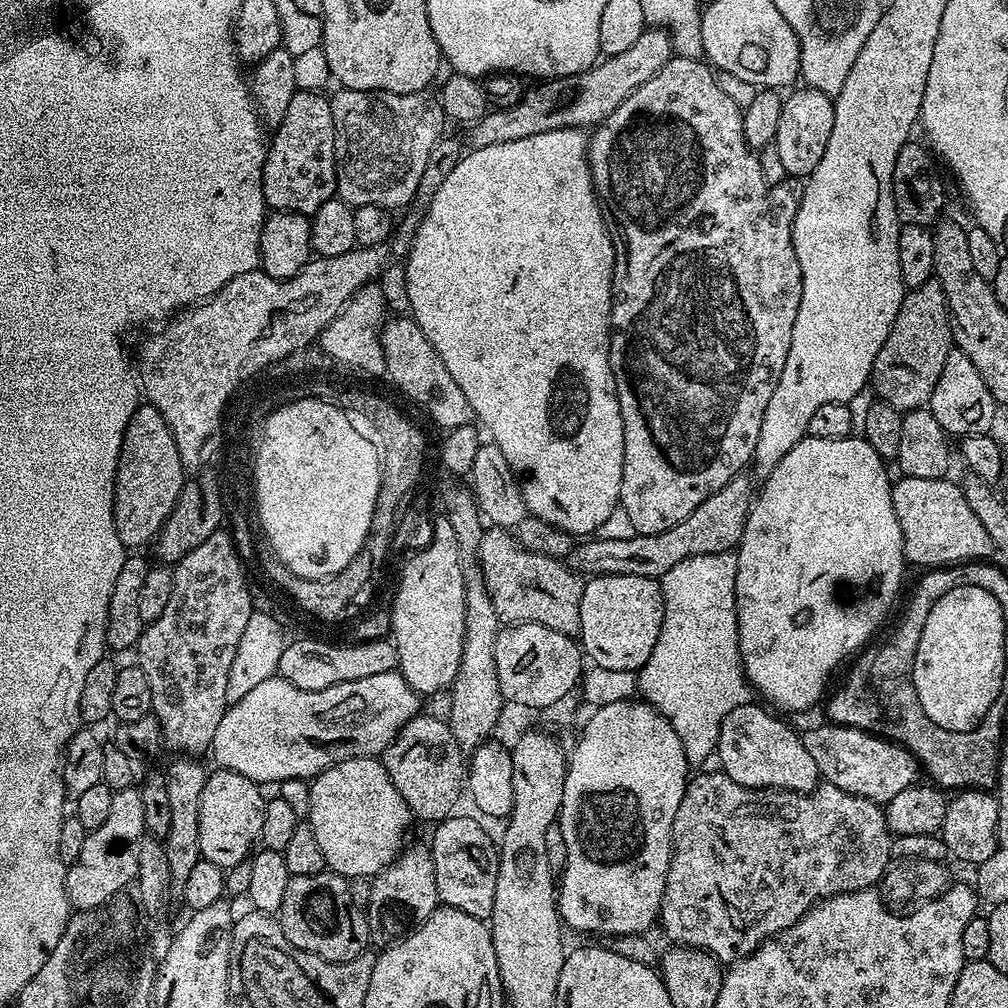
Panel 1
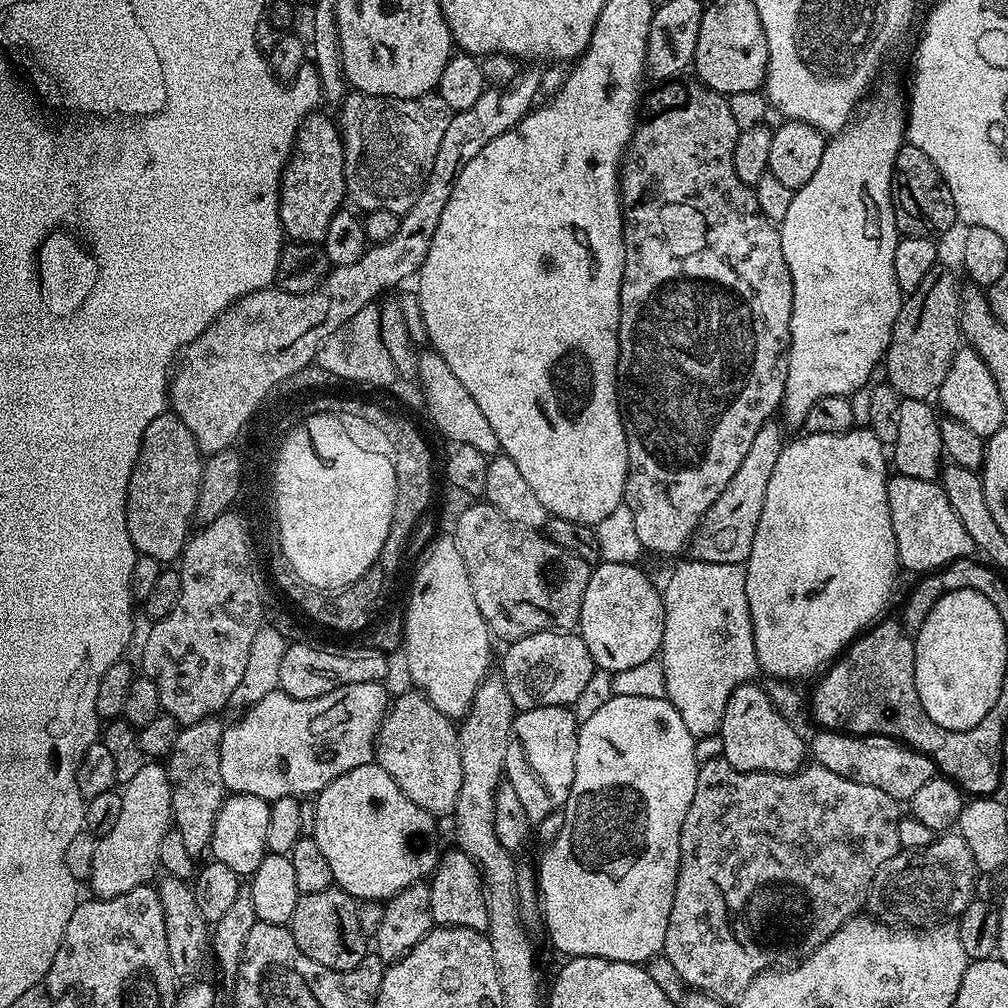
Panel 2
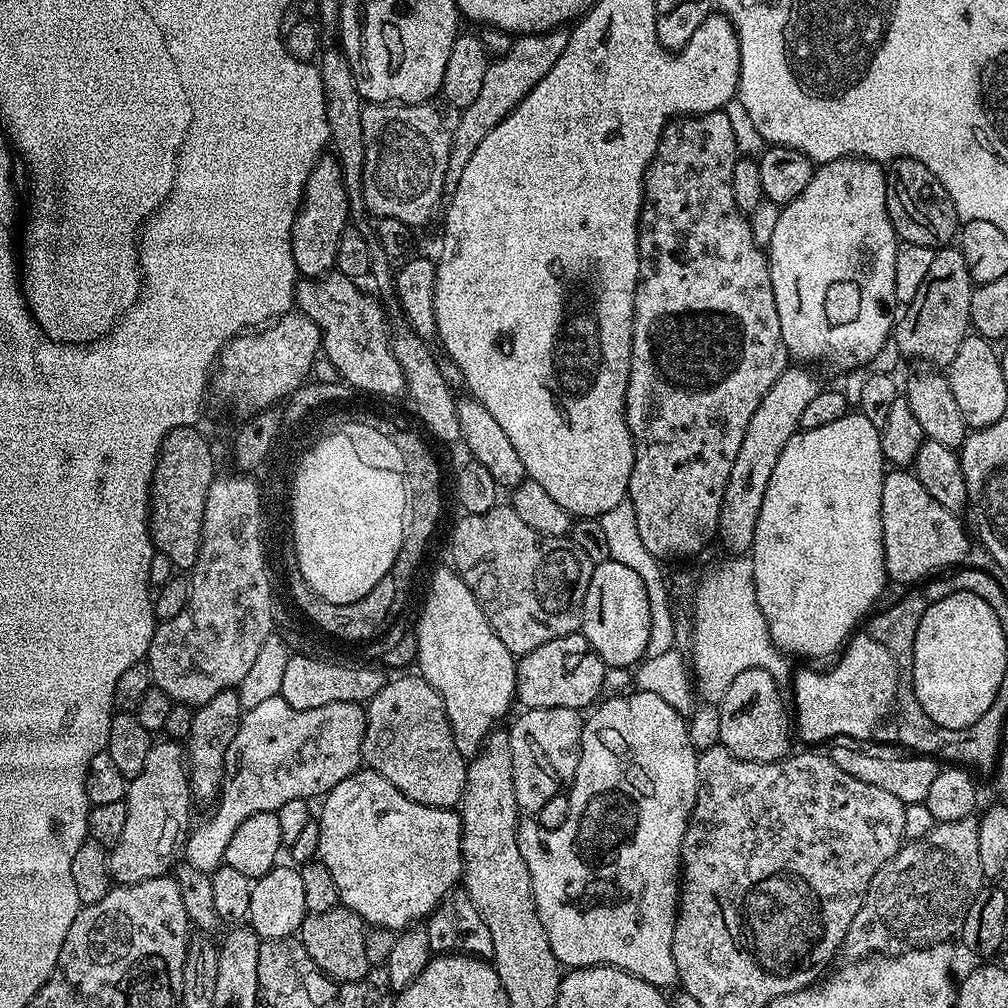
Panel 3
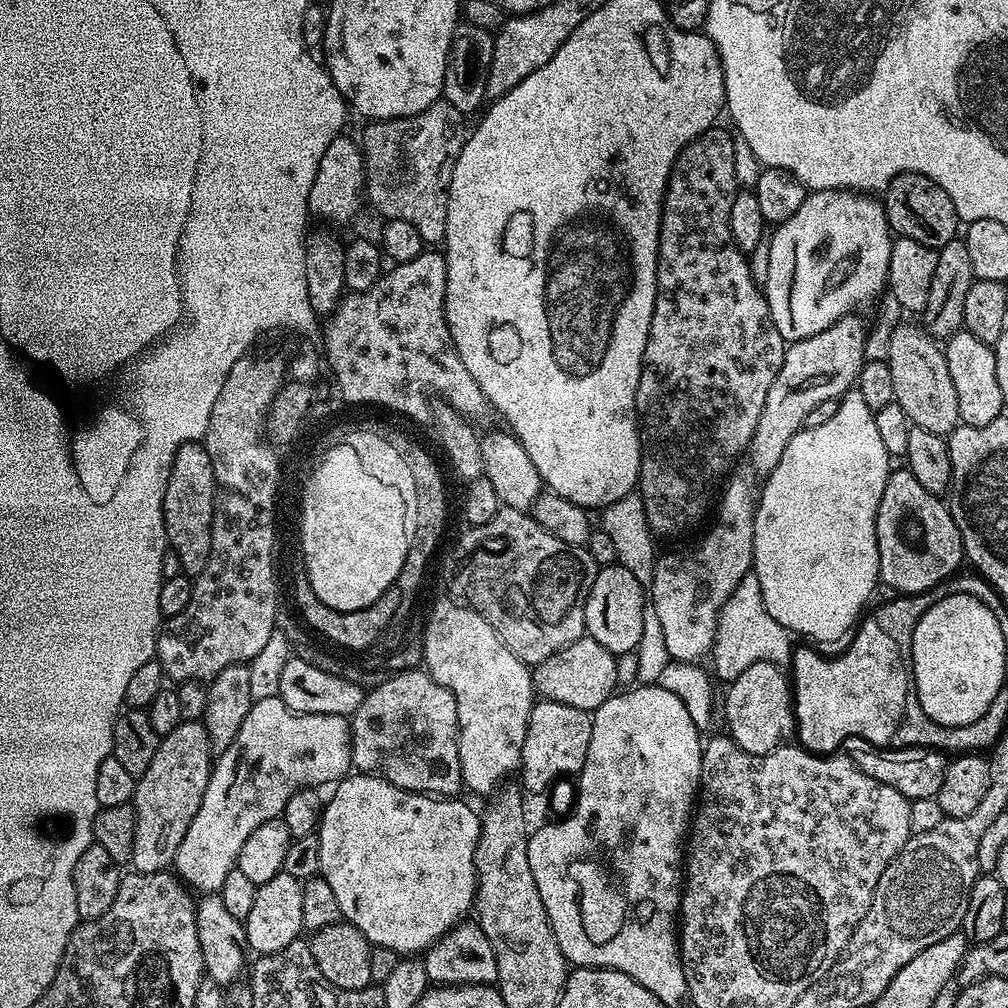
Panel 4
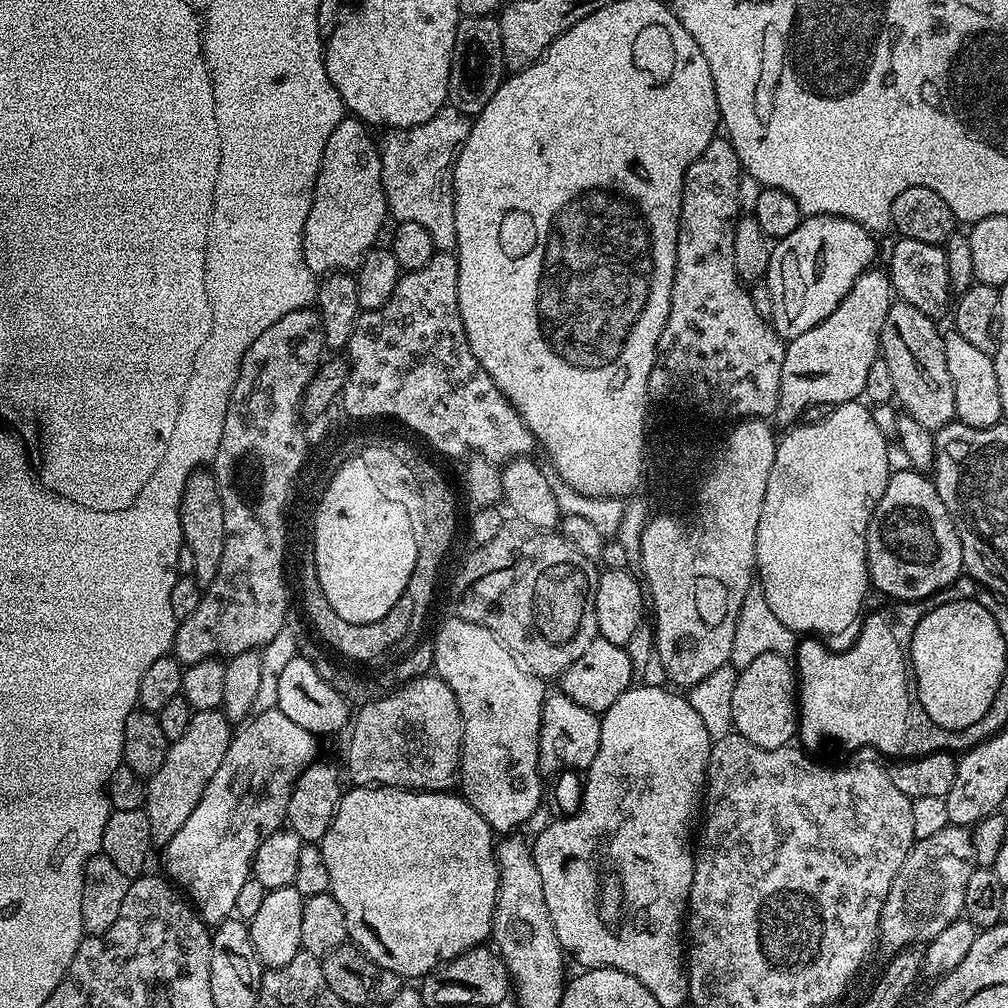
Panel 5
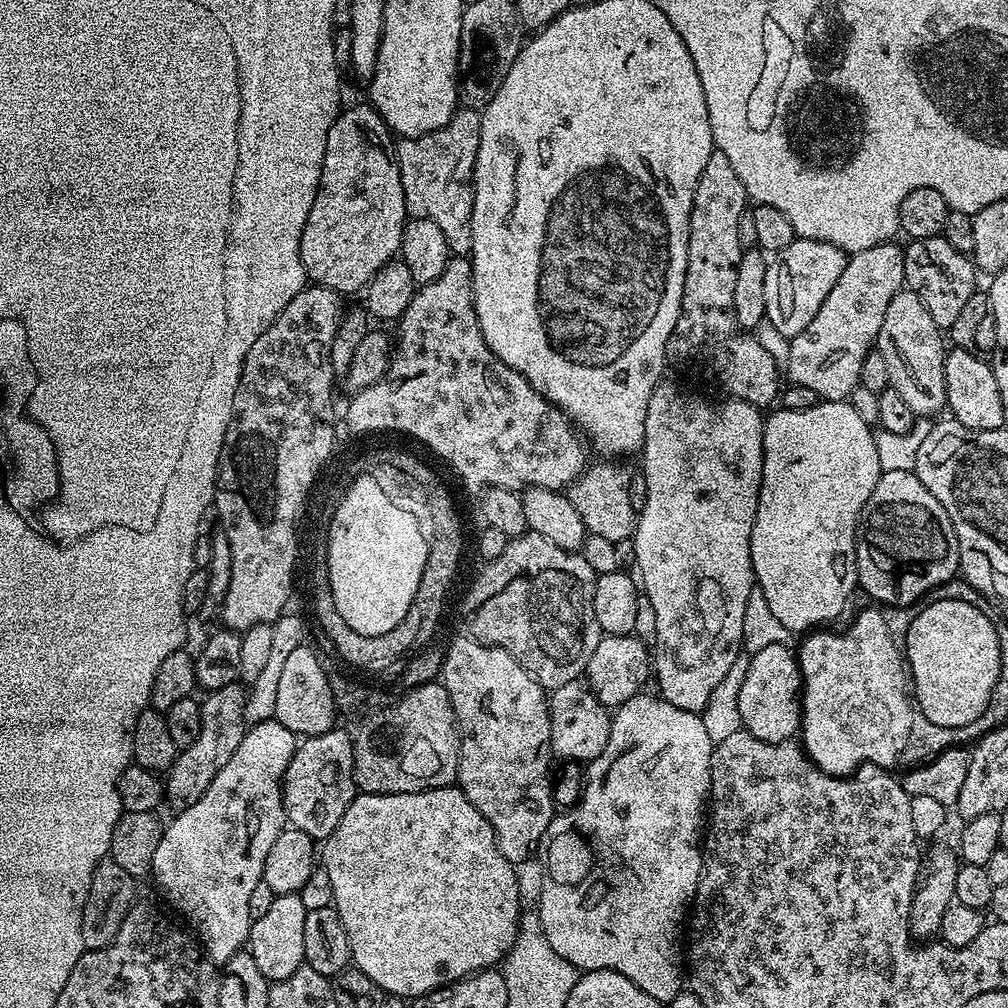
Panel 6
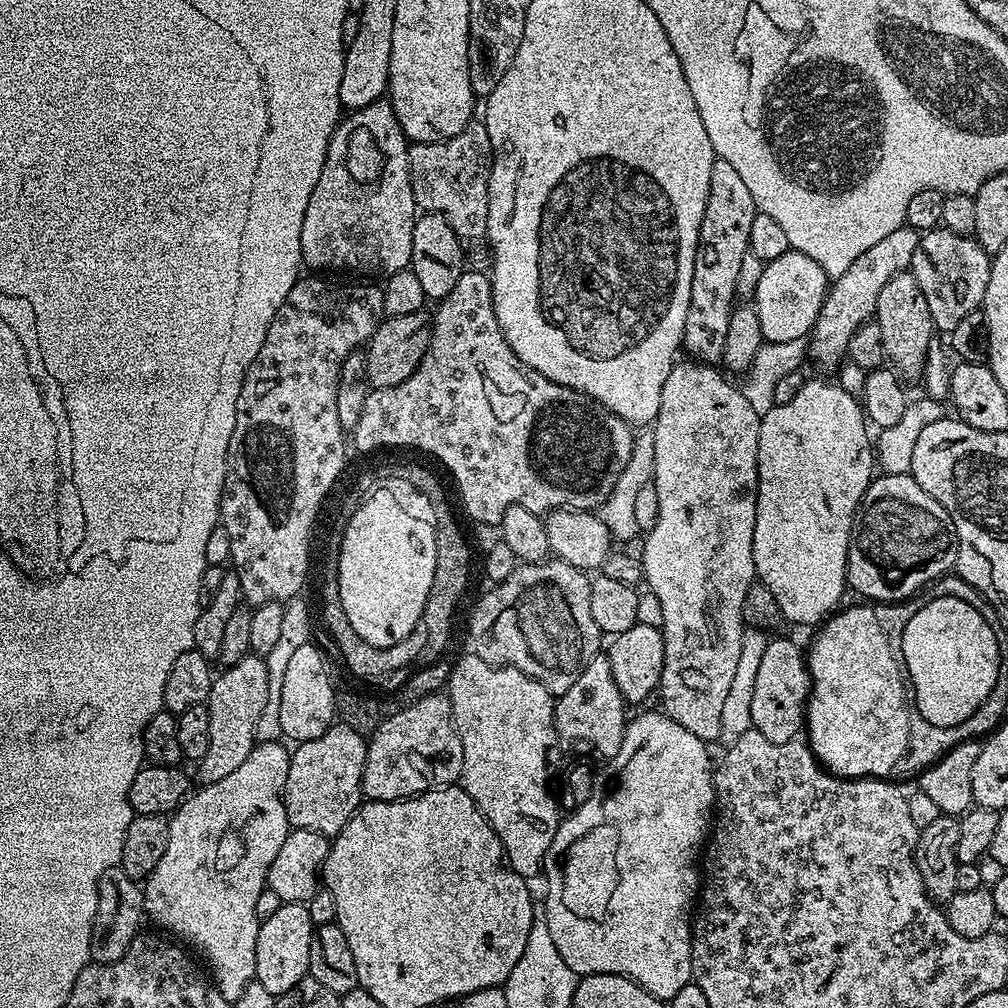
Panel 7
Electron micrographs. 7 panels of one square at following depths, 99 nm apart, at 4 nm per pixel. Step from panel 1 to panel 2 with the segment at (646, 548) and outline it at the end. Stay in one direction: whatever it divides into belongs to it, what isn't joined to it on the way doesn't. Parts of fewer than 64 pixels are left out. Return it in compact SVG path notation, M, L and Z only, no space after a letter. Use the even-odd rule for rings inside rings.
M775 419L768 420L758 430L758 435L750 445L742 466L734 473L734 478L726 482L726 490L718 494L714 506L696 525L691 541L686 548L687 555L694 560L712 562L714 565L736 565L747 563L750 550L753 549L754 530L758 530L758 518L762 518L762 502L766 502L766 482L774 474L778 454L786 443L785 429Z

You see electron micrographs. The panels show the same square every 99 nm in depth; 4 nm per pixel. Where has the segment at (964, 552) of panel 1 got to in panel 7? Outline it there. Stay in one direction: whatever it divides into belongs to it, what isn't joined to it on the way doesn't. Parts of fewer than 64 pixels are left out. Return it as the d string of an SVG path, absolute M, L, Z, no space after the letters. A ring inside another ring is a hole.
M880 474L868 485L866 494L856 511L852 526L852 540L848 544L847 587L857 592L857 597L872 602L897 602L915 596L925 585L951 573L956 563L956 531L950 514L918 482L909 475Z

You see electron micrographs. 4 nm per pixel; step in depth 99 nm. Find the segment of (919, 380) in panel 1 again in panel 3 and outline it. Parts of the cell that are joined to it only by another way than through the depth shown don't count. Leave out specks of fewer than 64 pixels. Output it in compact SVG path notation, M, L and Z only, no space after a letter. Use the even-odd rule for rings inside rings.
M945 246L934 251L934 262L918 294L903 309L904 317L894 324L894 344L904 356L912 360L921 360L921 365L935 366L944 370L950 362L954 362L954 354L958 354L958 346L962 346L964 337L970 332L970 298L974 285L966 258L959 247Z

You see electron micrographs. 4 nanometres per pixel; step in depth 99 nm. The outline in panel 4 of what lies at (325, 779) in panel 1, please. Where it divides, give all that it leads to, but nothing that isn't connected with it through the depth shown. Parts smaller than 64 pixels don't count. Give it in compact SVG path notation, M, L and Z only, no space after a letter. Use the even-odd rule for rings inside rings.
M349 774L339 781L331 789L332 797L329 795L327 797L323 813L320 818L320 823L318 825L318 835L321 844L321 862L319 875L326 878L326 882L330 882L330 890L334 890L334 895L338 898L338 906L340 907L341 917L347 923L350 923L358 929L358 931L368 939L369 945L378 947L388 947L390 950L397 952L399 954L420 954L427 950L439 936L443 936L448 929L455 926L461 918L467 917L469 915L470 909L473 907L474 901L476 899L476 843L480 837L480 825L482 823L481 817L478 812L475 812L468 804L463 804L460 798L437 798L427 794L421 794L419 792L403 792L398 786L394 786L388 780L383 780L379 774Z

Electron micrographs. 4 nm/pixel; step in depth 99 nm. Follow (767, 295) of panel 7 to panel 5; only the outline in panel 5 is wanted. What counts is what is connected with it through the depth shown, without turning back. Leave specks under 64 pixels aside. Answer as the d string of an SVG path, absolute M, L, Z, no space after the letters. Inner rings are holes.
M804 216L800 225L786 238L775 241L771 245L772 257L768 263L768 296L772 299L772 316L770 323L777 334L785 341L798 338L798 334L806 334L818 322L822 322L846 298L850 286L864 272L873 267L872 259L876 256L877 237L858 223L847 220L845 216Z

